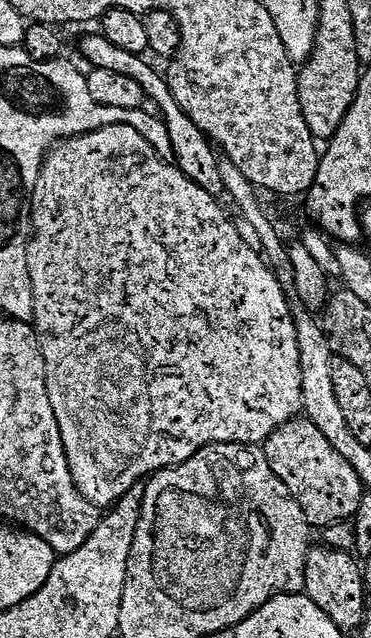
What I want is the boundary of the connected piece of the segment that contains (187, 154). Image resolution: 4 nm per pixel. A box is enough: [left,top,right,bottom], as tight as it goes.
[83,33,223,193]

